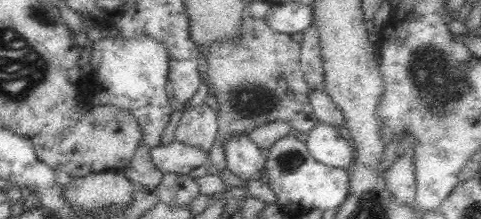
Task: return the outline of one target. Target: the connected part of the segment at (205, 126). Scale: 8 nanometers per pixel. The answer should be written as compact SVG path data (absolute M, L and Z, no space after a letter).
M206 103L183 110L175 129L174 139L184 145L198 147L209 153L217 137L219 123L216 115L212 107Z

